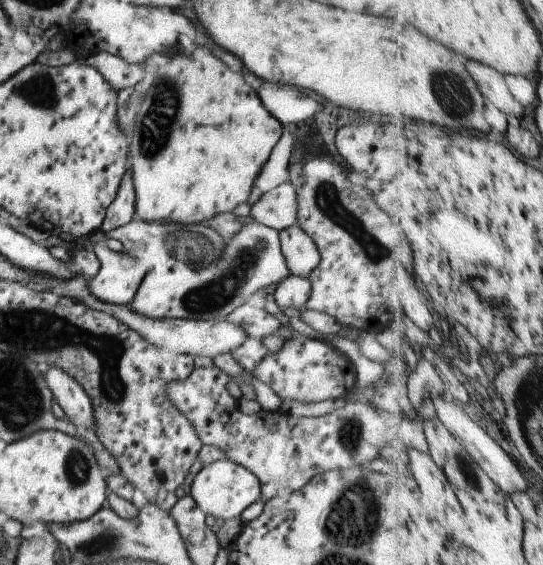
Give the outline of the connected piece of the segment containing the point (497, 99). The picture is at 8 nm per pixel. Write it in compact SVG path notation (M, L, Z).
M470 61L470 73L474 75L474 79L478 79L478 85L480 85L480 91L486 97L486 103L494 105L500 111L516 117L523 116L523 110L527 108L514 95L510 85L508 85L508 75L501 71L496 71L480 61Z

